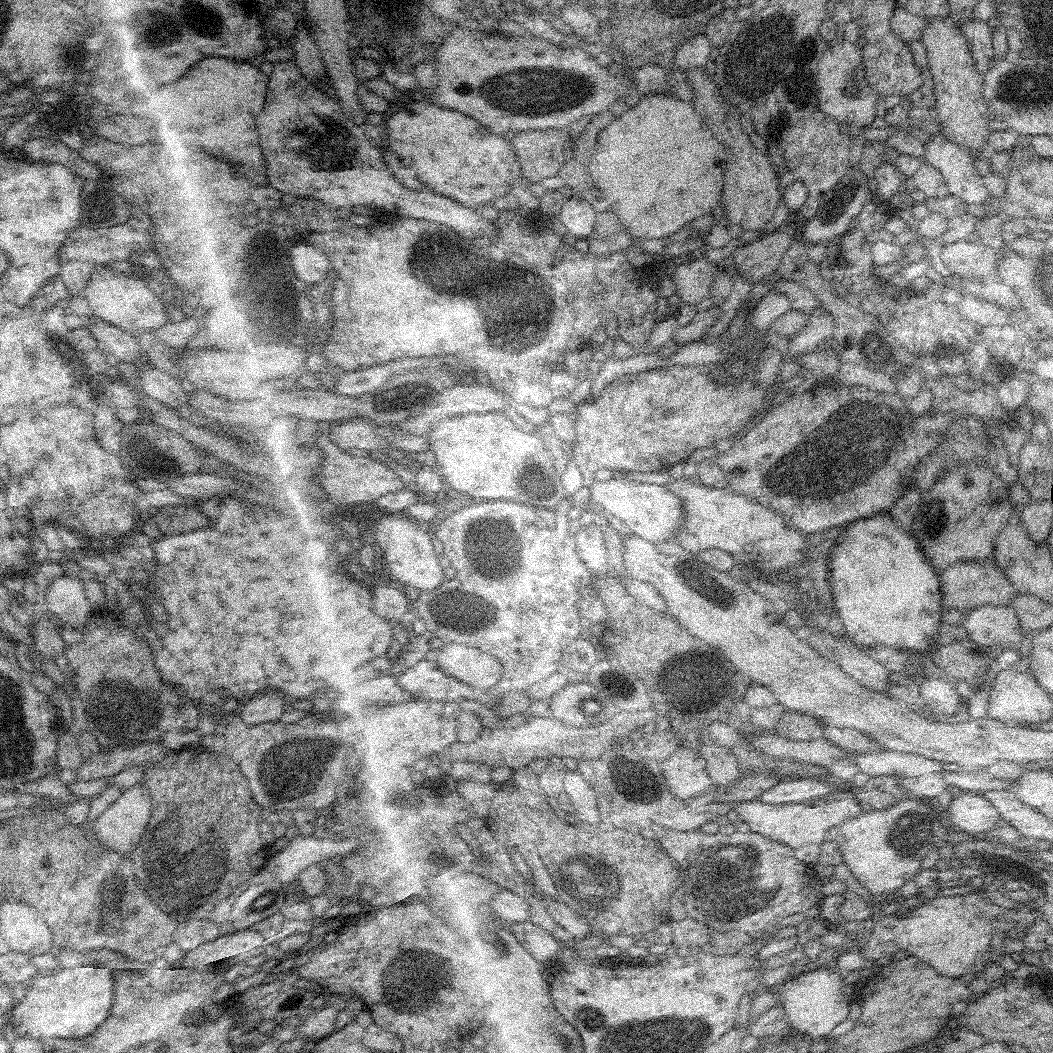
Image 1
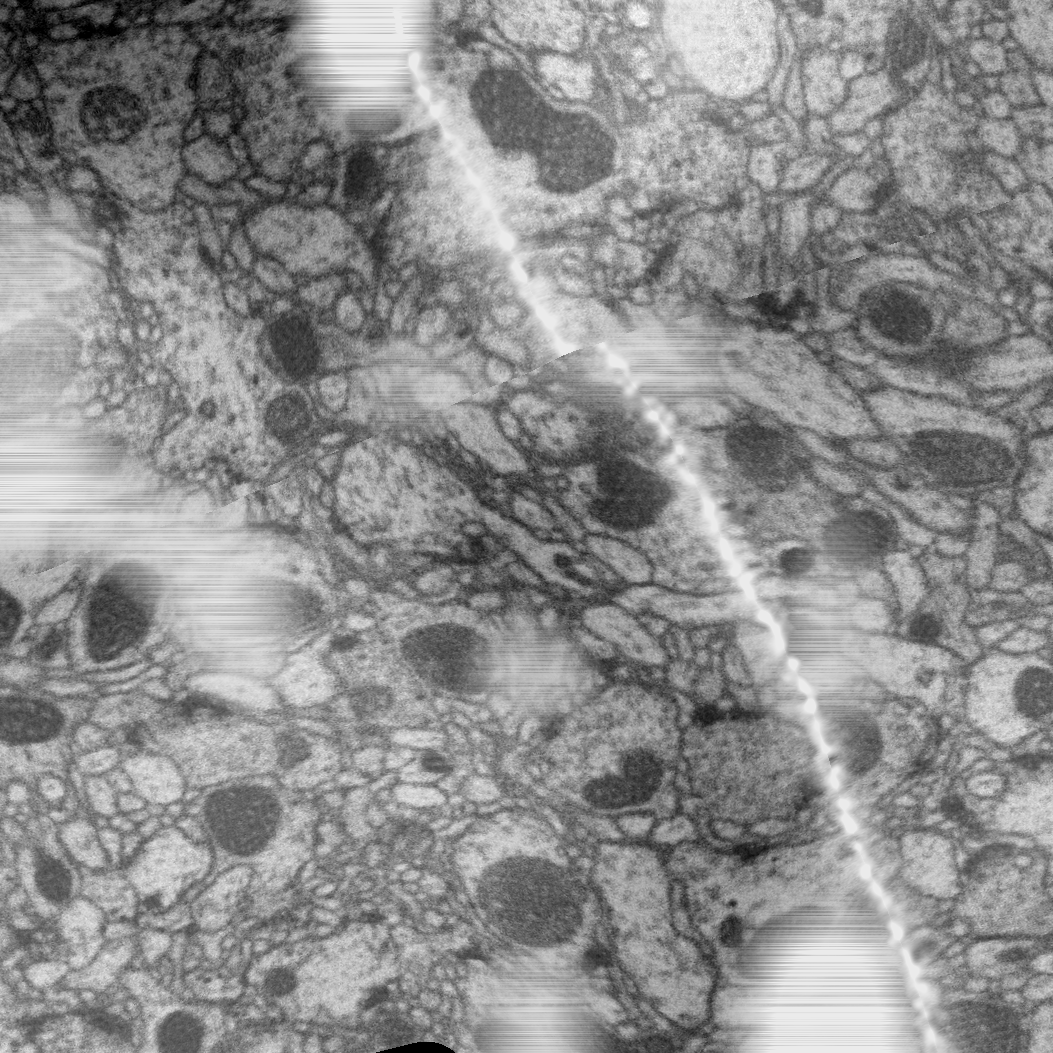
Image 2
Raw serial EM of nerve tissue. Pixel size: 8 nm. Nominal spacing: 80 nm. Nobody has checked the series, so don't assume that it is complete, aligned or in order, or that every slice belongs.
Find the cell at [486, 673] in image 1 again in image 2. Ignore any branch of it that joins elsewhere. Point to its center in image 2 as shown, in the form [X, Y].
[630, 566]

